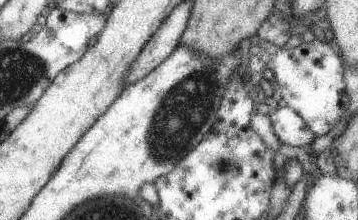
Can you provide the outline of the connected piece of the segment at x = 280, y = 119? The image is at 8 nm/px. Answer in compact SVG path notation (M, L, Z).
M288 106L274 110L269 118L273 132L284 145L307 149L315 138L304 120Z

